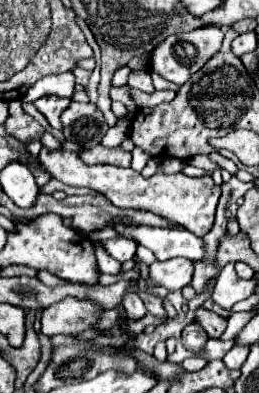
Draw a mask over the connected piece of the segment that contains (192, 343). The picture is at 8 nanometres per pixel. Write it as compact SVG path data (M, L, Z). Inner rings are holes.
M197 321L189 323L185 329L183 329L183 345L191 351L201 351L205 341L207 341L207 333L203 331L201 325L197 325Z

